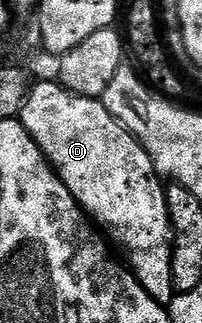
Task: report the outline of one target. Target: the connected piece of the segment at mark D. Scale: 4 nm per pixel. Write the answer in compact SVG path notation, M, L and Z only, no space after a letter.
M56 79L40 81L37 85L35 82L29 88L18 120L24 124L26 131L30 131L34 143L38 143L42 155L59 175L60 182L68 188L70 195L74 195L81 209L97 226L105 225L113 229L111 244L128 256L127 268L136 276L146 295L160 305L171 306L177 291L172 278L172 224L164 198L166 189L152 165L150 155L140 146L135 135L129 133L118 118L110 115L103 100L74 95Z

